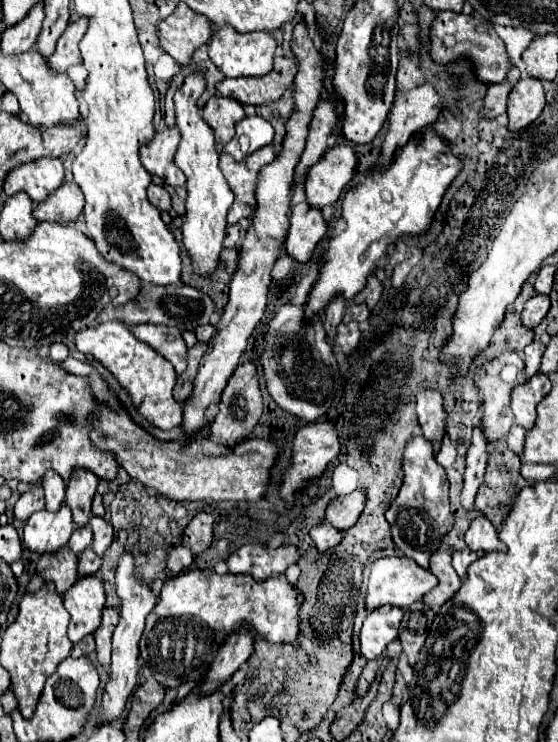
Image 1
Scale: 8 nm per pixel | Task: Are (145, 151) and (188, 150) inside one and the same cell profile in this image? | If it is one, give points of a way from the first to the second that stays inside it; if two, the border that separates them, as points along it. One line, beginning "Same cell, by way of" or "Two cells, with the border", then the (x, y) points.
Two cells, with the border (176, 125), (181, 132), (181, 140), (174, 156), (174, 162), (186, 175), (187, 182), (185, 186)

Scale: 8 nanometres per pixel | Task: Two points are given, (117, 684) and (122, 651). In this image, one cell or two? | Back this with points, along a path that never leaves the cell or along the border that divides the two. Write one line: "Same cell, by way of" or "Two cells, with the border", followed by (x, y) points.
Same cell, by way of (121, 668)

